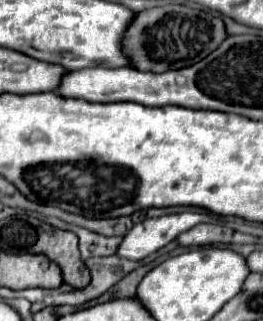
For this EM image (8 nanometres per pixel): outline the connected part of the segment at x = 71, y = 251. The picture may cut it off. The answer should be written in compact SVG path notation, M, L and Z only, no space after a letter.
M46 223L38 227L36 243L30 245L30 253L42 253L62 269L64 283L84 289L90 283L90 273L78 251L78 237L70 231L54 229Z

